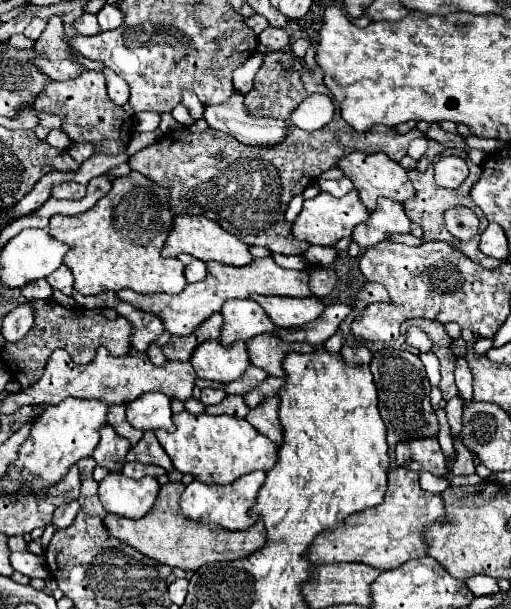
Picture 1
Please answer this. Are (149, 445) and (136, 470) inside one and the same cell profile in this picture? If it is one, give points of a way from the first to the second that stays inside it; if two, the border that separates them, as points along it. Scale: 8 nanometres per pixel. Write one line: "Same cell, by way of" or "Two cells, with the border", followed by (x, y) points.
Two cells, with the border (126, 462), (137, 462), (158, 465), (159, 467), (165, 469), (165, 471), (167, 471), (167, 474)

